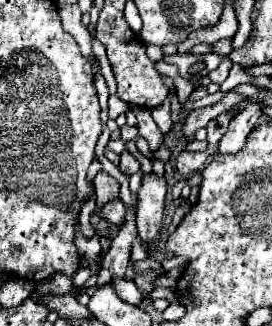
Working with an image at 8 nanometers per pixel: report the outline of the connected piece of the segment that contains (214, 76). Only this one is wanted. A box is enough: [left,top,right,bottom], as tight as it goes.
[208,58,232,84]

